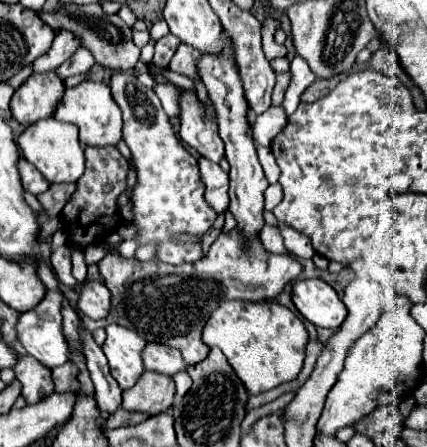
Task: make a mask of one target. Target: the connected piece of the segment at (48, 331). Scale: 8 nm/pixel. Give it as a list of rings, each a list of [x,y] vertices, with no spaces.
[[[48,291],[46,297],[34,309],[20,313],[18,323],[16,323],[16,337],[22,343],[22,347],[26,349],[26,353],[36,357],[48,369],[54,369],[68,361],[68,347],[66,347],[66,341],[62,335],[60,307],[62,307],[62,295],[56,291]]]

